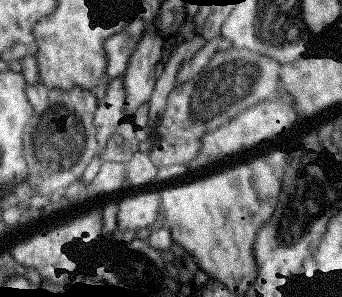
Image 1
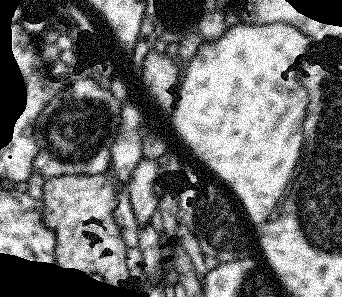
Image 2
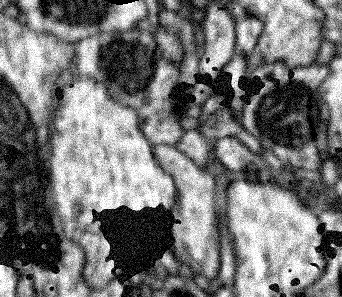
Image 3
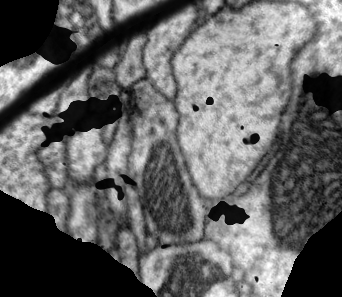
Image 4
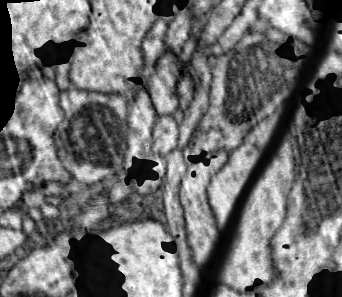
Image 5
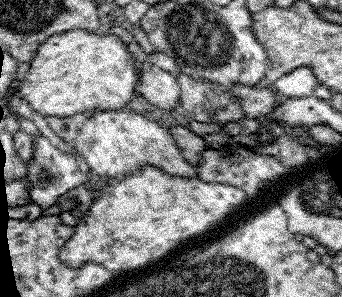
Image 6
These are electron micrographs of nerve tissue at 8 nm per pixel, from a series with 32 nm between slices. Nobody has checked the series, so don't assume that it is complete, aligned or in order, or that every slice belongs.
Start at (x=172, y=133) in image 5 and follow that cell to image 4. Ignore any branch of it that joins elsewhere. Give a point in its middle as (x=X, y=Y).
(x=105, y=89)

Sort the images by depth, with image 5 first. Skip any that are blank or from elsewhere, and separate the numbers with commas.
5, 2, 4, 1, 3, 6

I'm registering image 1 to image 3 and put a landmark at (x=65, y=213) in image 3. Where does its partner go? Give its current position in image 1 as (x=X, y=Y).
(x=272, y=192)

